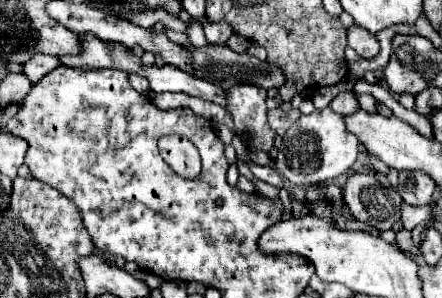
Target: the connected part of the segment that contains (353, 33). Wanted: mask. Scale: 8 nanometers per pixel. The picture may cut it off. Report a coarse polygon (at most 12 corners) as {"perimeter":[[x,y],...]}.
{"perimeter":[[358,25],[348,27],[348,47],[362,59],[380,51],[376,37]]}

